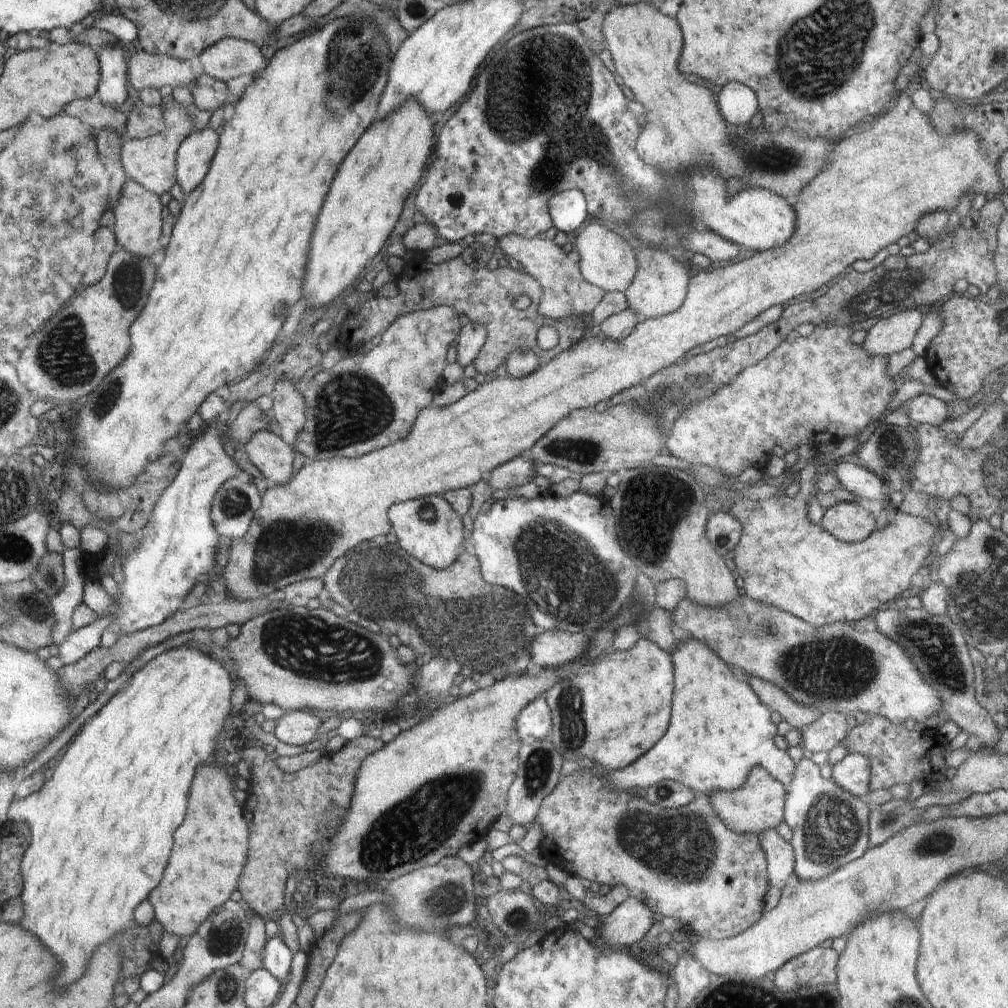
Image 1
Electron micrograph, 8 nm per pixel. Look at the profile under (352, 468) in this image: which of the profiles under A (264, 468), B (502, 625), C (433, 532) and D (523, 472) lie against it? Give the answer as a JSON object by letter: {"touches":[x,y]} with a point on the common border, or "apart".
{"A":{"touches":[278,484]},"B":{"touches":[351,551]},"C":{"touches":[408,500]},"D":{"touches":[503,464]}}

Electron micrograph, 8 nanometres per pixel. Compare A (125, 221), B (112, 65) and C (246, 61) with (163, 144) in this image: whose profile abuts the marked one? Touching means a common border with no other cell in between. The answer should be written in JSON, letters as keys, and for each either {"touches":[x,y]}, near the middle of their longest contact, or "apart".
{"A":{"touches":[144,186]},"B":"apart","C":"apart"}

